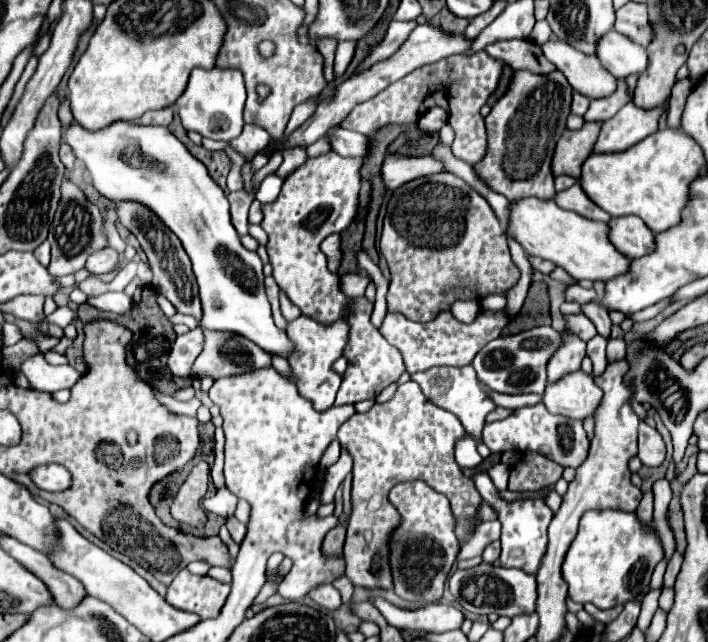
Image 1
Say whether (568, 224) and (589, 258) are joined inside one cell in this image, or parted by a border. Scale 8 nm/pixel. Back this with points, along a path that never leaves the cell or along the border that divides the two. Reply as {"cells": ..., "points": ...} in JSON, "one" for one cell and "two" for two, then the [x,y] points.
{"cells":"one","points":[[579,239]]}

